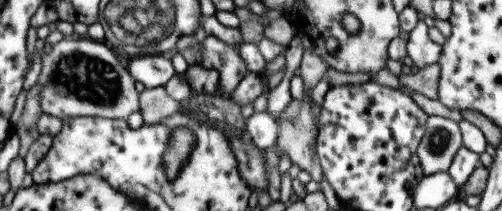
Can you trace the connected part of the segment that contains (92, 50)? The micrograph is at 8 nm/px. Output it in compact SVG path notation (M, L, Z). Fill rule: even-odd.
M64 37L52 46L50 53L42 52L41 43L38 50L42 59L42 71L40 71L37 83L40 85L40 105L43 113L48 113L59 120L65 117L105 117L106 119L128 120L130 115L141 109L139 85L128 72L124 62L114 56L113 48L105 46L102 41L73 40L70 37Z

